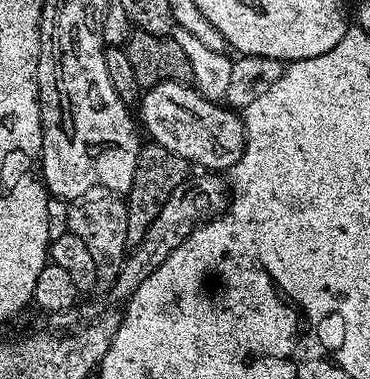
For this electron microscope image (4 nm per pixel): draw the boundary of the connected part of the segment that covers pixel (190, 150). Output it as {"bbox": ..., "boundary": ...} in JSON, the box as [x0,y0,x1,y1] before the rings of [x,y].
{"bbox":[137,81,247,173],"boundary":[[[165,81],[146,88],[137,110],[142,130],[151,134],[150,142],[169,149],[169,153],[177,153],[177,157],[187,160],[188,164],[195,166],[196,163],[199,166],[196,168],[211,173],[226,172],[241,157],[243,146],[247,143],[242,114],[205,98],[187,83]]]}

